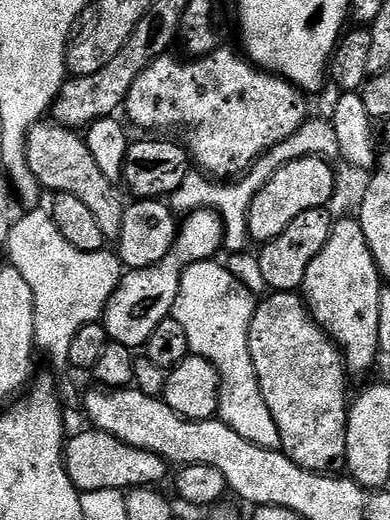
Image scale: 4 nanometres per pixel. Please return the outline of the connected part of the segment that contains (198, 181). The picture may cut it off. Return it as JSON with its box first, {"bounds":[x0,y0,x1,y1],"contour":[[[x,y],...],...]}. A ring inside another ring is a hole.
{"bounds":[170,119,340,254],"contour":[[[308,119],[307,123],[302,124],[297,130],[297,134],[293,134],[285,142],[281,142],[276,148],[272,148],[270,152],[259,157],[251,165],[249,171],[237,179],[222,182],[210,178],[206,173],[198,170],[187,172],[184,181],[177,186],[177,190],[170,194],[171,209],[176,215],[185,216],[196,209],[216,208],[226,228],[226,251],[231,254],[248,251],[247,209],[251,207],[253,198],[267,185],[269,178],[273,178],[273,174],[277,174],[277,170],[281,166],[285,166],[290,160],[299,160],[303,156],[320,156],[328,162],[340,159],[337,130],[330,119]]]}

